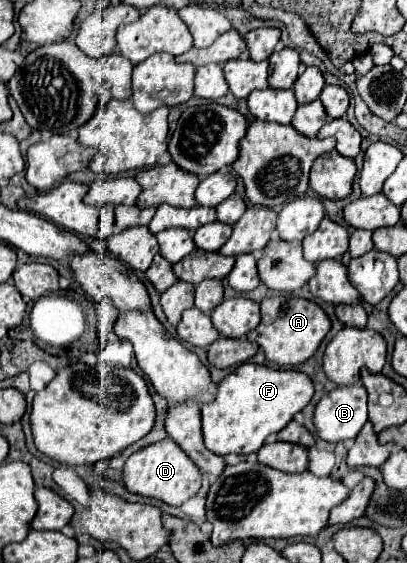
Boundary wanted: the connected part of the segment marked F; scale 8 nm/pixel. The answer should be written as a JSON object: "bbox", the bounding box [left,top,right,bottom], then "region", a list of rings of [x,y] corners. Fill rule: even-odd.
{"bbox":[201,361,313,455],"region":[[[247,361],[217,385],[215,401],[201,407],[205,447],[215,455],[249,455],[259,451],[269,435],[281,431],[293,415],[309,405],[313,393],[313,381],[301,371],[273,369]]]}

